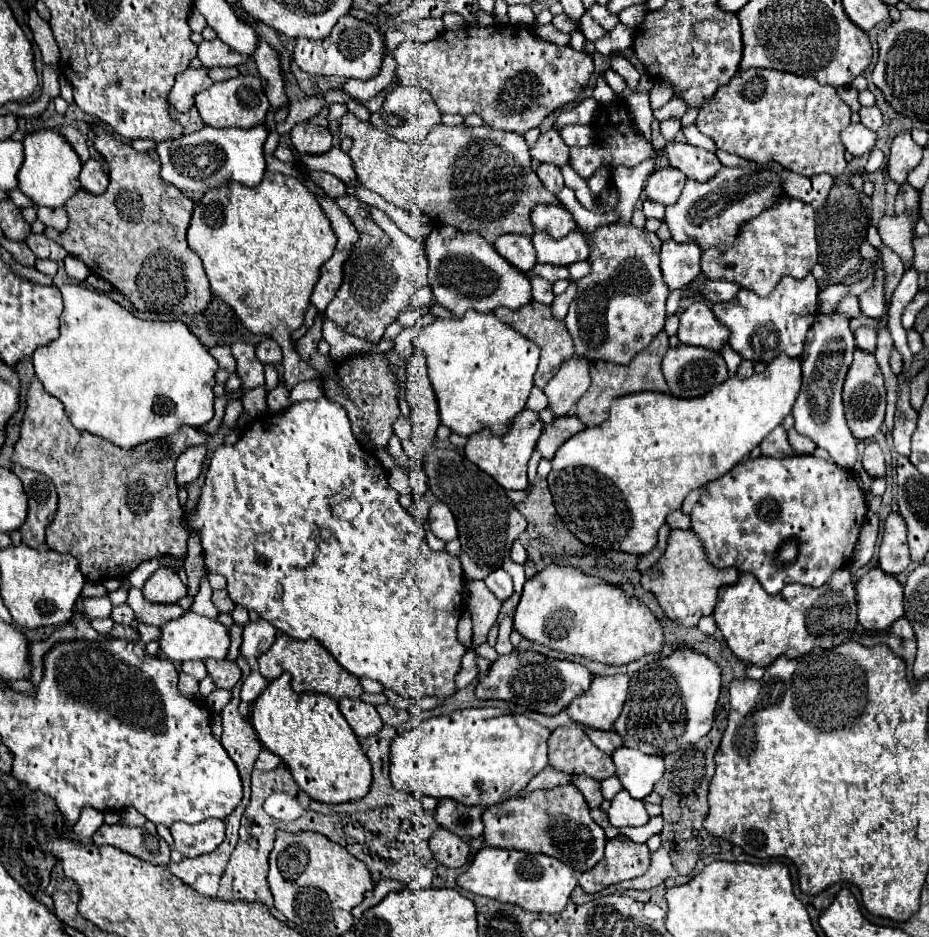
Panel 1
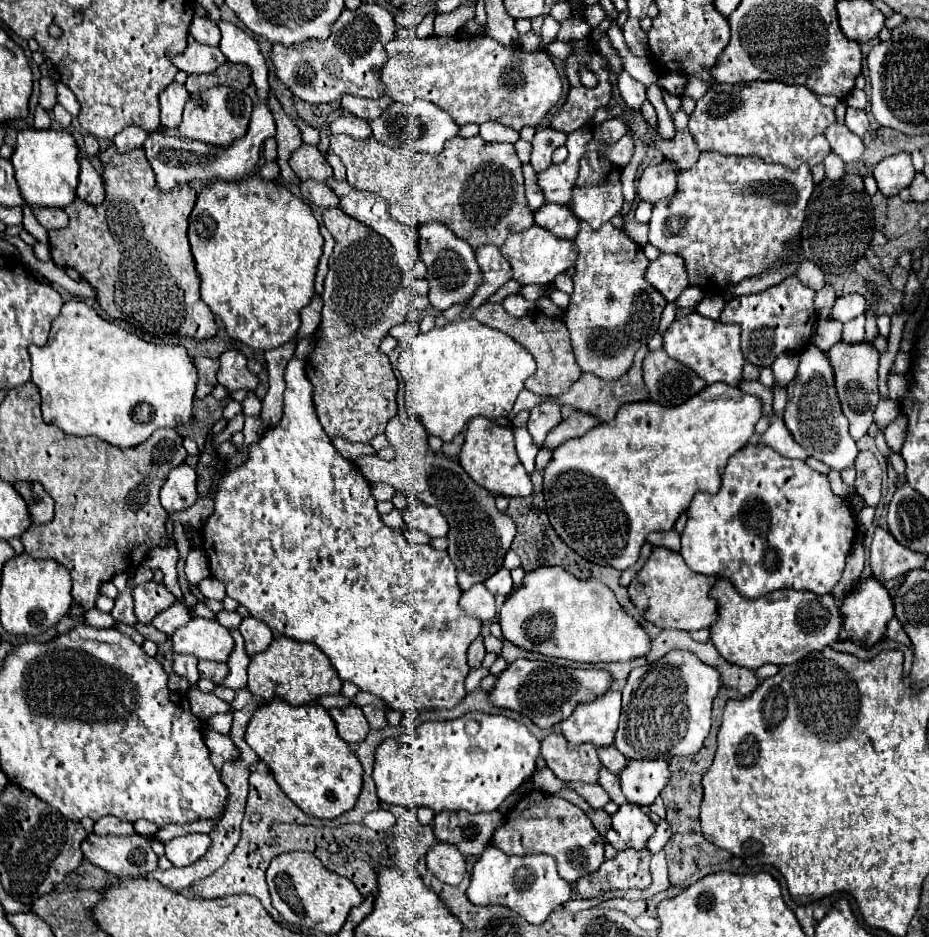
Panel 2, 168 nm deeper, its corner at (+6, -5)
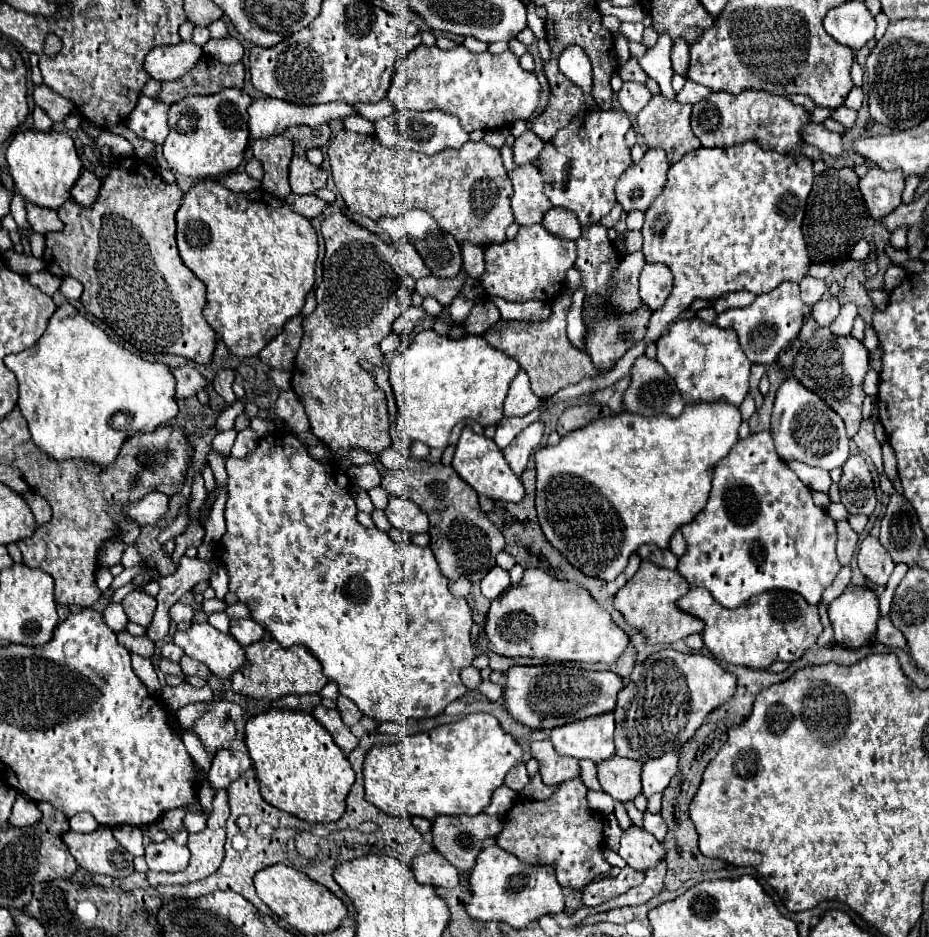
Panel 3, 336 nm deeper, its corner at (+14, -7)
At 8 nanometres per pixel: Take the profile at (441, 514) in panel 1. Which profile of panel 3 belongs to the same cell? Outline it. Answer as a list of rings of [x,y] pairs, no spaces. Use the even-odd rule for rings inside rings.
[[[390,496],[388,498],[388,506],[386,506],[386,518],[388,522],[406,532],[406,534],[418,534],[418,532],[428,532],[428,516],[416,506],[416,502],[412,502],[410,498],[396,498]]]

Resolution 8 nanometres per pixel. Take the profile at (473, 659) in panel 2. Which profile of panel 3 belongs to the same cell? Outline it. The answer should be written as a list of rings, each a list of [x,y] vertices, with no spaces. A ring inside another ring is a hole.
[[[474,666],[464,668],[464,670],[462,670],[462,682],[466,684],[466,688],[468,688],[468,690],[476,690],[476,688],[478,688],[478,684],[482,682],[480,672],[478,672]]]

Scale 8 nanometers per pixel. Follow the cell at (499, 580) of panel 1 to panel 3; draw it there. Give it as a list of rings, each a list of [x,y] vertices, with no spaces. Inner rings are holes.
[[[494,566],[494,568],[482,578],[480,586],[482,586],[482,594],[484,594],[486,598],[494,600],[494,598],[498,598],[498,596],[510,586],[510,576],[508,576],[508,572],[502,570],[500,566]]]

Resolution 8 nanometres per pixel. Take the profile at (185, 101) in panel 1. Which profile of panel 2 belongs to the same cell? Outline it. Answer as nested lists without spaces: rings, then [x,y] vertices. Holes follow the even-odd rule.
[[[172,82],[162,94],[160,94],[160,120],[162,126],[176,128],[182,120],[184,104],[188,104],[190,92],[184,88],[184,84]]]

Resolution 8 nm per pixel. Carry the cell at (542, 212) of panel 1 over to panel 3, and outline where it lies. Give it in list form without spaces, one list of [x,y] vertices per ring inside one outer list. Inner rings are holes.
[[[550,208],[544,214],[542,224],[546,226],[546,230],[558,238],[566,238],[566,240],[578,240],[582,234],[582,226],[578,222],[578,218],[564,210],[564,208]]]

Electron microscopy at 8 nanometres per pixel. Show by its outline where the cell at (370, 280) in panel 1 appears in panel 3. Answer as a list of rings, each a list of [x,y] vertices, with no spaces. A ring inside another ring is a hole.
[[[334,212],[322,220],[322,236],[326,242],[324,280],[316,288],[316,310],[302,322],[304,336],[294,360],[292,388],[308,414],[310,430],[332,454],[366,448],[378,456],[392,442],[388,434],[386,398],[374,382],[374,366],[382,364],[380,342],[392,332],[392,322],[410,306],[416,282],[396,264],[396,250],[390,244],[378,234],[360,228],[342,212]]]

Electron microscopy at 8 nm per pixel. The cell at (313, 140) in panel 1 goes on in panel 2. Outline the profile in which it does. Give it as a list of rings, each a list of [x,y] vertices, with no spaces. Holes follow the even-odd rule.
[[[304,142],[296,152],[292,152],[288,164],[300,180],[312,178],[312,180],[324,182],[328,176],[332,176],[330,164],[326,162],[326,158],[320,154],[318,146],[314,146],[314,144]]]

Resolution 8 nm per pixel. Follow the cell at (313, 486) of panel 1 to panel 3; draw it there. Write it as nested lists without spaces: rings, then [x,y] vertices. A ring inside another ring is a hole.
[[[280,432],[280,436],[266,436],[260,440],[258,448],[246,458],[226,458],[228,472],[228,502],[226,502],[226,534],[218,546],[218,558],[226,566],[230,574],[230,592],[238,596],[238,600],[246,602],[252,610],[252,618],[260,626],[268,626],[268,632],[280,646],[290,648],[294,644],[306,646],[324,666],[324,674],[338,684],[342,696],[350,698],[364,716],[376,722],[398,722],[404,724],[410,718],[432,718],[444,712],[444,708],[462,698],[466,694],[466,686],[460,680],[460,670],[470,666],[476,658],[476,650],[470,642],[470,626],[472,612],[464,598],[456,598],[448,590],[448,578],[438,568],[438,562],[432,550],[420,548],[412,542],[400,544],[394,542],[386,532],[378,528],[364,528],[356,522],[356,504],[350,496],[350,480],[344,474],[338,474],[334,466],[320,464],[308,456],[306,444],[302,444],[294,434]]]

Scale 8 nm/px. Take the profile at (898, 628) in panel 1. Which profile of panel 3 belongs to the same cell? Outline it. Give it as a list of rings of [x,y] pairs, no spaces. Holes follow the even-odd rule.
[[[882,616],[878,620],[878,630],[874,636],[880,644],[890,646],[890,648],[906,648],[906,638],[904,634],[900,634],[900,630],[896,630],[890,622],[890,616]]]

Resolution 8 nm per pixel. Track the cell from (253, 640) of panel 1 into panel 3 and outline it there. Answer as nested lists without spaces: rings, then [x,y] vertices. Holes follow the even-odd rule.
[[[232,618],[230,620],[230,634],[242,644],[242,646],[250,646],[252,642],[258,642],[264,638],[264,628],[254,622],[252,618]]]

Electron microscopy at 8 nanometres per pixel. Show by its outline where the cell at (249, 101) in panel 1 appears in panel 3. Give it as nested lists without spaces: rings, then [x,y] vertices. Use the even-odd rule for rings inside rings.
[[[226,88],[212,96],[188,96],[168,110],[168,136],[162,154],[170,168],[188,178],[212,178],[236,170],[248,146],[248,106],[252,98],[238,88]]]

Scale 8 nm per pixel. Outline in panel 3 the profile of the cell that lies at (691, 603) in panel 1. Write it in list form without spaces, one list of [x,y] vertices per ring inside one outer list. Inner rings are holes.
[[[644,560],[634,578],[616,592],[614,608],[622,612],[624,620],[632,628],[646,636],[648,644],[672,644],[690,634],[700,634],[704,630],[704,622],[700,622],[696,616],[682,612],[676,606],[676,600],[684,596],[688,590],[688,582],[676,570],[666,570]]]

